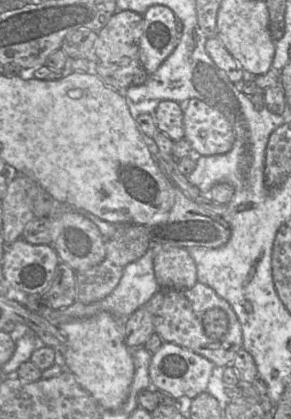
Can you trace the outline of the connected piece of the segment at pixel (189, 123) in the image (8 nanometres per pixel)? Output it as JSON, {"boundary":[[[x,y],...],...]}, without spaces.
{"boundary":[[[197,98],[179,105],[183,111],[184,139],[199,155],[220,155],[231,149],[233,131],[221,112]]]}

